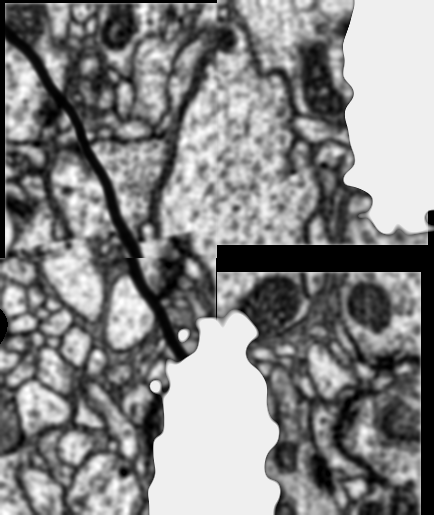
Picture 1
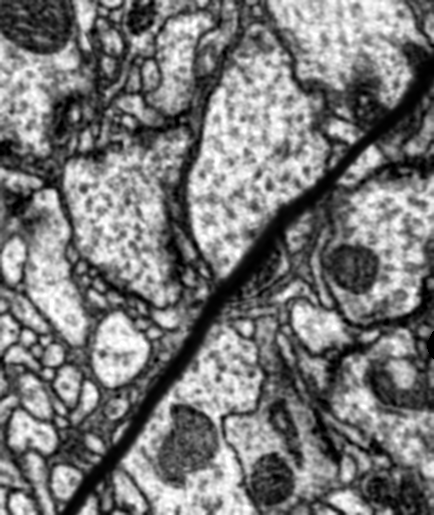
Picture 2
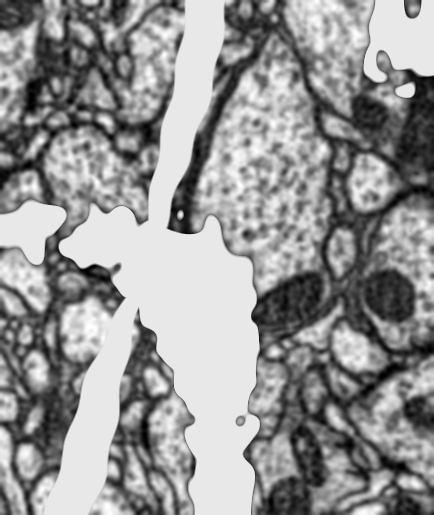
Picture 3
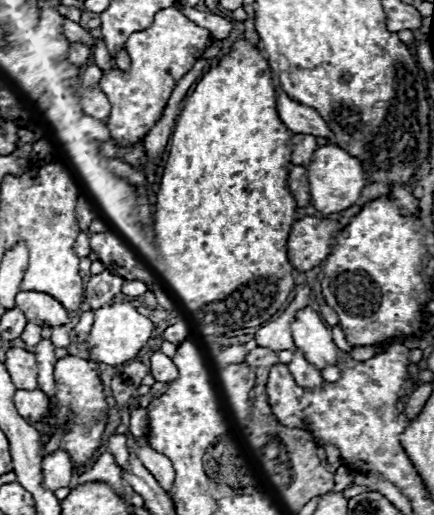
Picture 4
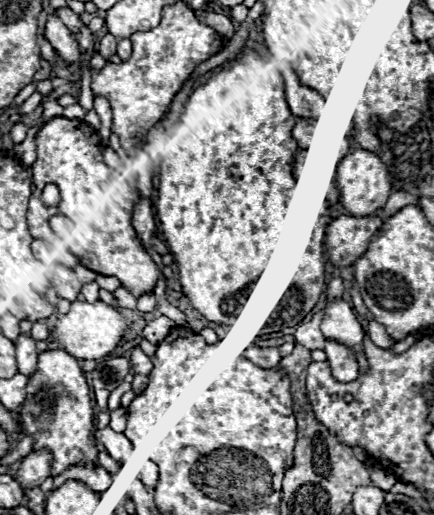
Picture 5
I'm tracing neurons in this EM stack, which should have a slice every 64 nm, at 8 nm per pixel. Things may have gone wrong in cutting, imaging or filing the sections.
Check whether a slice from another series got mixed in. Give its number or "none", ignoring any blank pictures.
none

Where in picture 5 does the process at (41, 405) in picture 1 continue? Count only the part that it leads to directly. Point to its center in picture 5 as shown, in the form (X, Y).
(12, 393)

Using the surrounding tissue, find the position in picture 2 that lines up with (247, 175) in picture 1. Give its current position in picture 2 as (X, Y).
(293, 185)

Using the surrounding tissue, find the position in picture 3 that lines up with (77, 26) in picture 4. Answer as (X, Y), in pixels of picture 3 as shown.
(76, 19)

